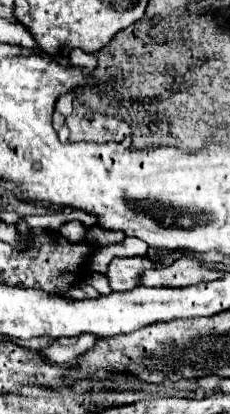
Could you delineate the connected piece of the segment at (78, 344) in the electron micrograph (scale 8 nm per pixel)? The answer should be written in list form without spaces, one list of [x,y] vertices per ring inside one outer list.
[[[83,334],[77,338],[59,338],[51,346],[43,348],[41,354],[49,360],[49,364],[67,364],[67,362],[71,364],[77,360],[77,356],[85,352],[85,348],[89,350],[95,342],[97,338],[89,334]]]

